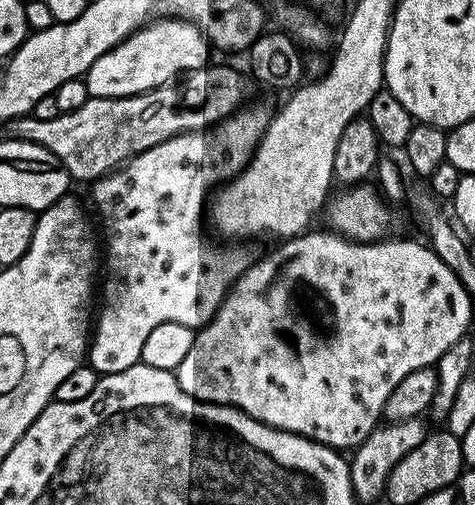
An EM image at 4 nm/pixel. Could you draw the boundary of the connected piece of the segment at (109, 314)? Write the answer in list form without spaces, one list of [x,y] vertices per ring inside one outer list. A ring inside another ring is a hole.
[[[245,104],[230,117],[206,130],[179,134],[154,148],[146,148],[138,156],[125,162],[118,170],[112,170],[91,183],[92,202],[100,213],[104,225],[102,242],[108,245],[108,271],[104,274],[104,299],[99,299],[100,315],[95,315],[94,329],[86,355],[87,365],[103,376],[122,372],[136,365],[142,356],[142,343],[158,324],[186,324],[193,328],[206,325],[224,303],[224,297],[232,291],[232,285],[252,267],[254,253],[248,244],[221,244],[211,242],[200,231],[200,221],[206,218],[206,203],[221,184],[235,178],[245,164],[252,159],[266,128],[273,116],[264,106]]]

